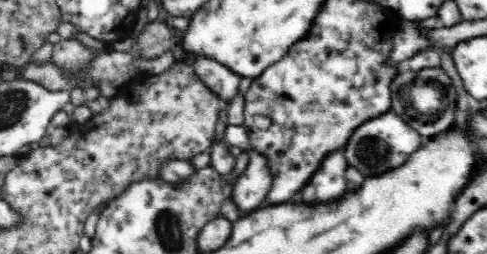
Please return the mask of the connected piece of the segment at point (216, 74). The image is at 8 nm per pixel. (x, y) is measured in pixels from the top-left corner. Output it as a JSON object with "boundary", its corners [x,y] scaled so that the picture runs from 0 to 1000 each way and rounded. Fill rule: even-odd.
{"boundary":[[[398,220],[398,232],[400,287],[444,378],[450,378],[456,406],[485,386],[497,299],[485,291],[462,252],[452,252],[446,236],[421,220]]]}

